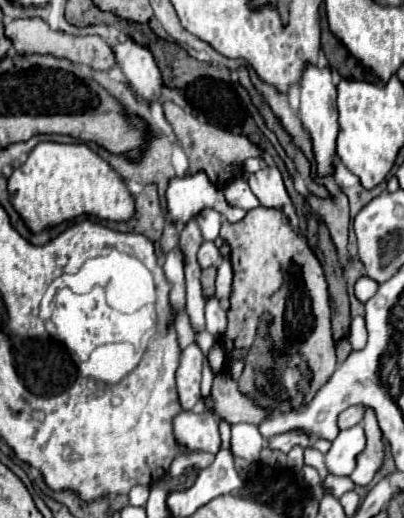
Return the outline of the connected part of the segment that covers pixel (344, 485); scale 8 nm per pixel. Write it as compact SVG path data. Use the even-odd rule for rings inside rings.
M328 475L322 483L324 491L330 491L334 497L342 497L346 491L352 491L354 483L350 481L350 477L336 477L336 475Z

